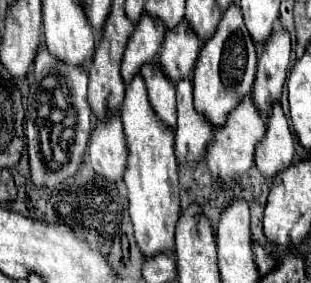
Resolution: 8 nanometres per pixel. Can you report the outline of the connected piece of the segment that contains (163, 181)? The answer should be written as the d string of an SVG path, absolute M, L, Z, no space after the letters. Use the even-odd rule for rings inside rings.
M135 75L135 79L125 85L125 99L119 109L119 117L129 147L123 183L127 187L129 215L135 225L135 239L145 257L159 251L171 251L175 245L175 225L181 213L173 129L167 127L159 115L155 115L141 75Z

